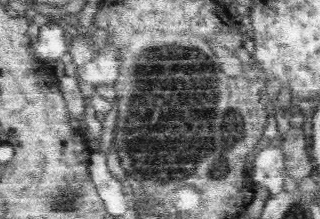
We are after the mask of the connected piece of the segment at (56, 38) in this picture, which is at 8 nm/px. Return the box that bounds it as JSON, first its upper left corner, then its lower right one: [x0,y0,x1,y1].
[32,22,69,62]

